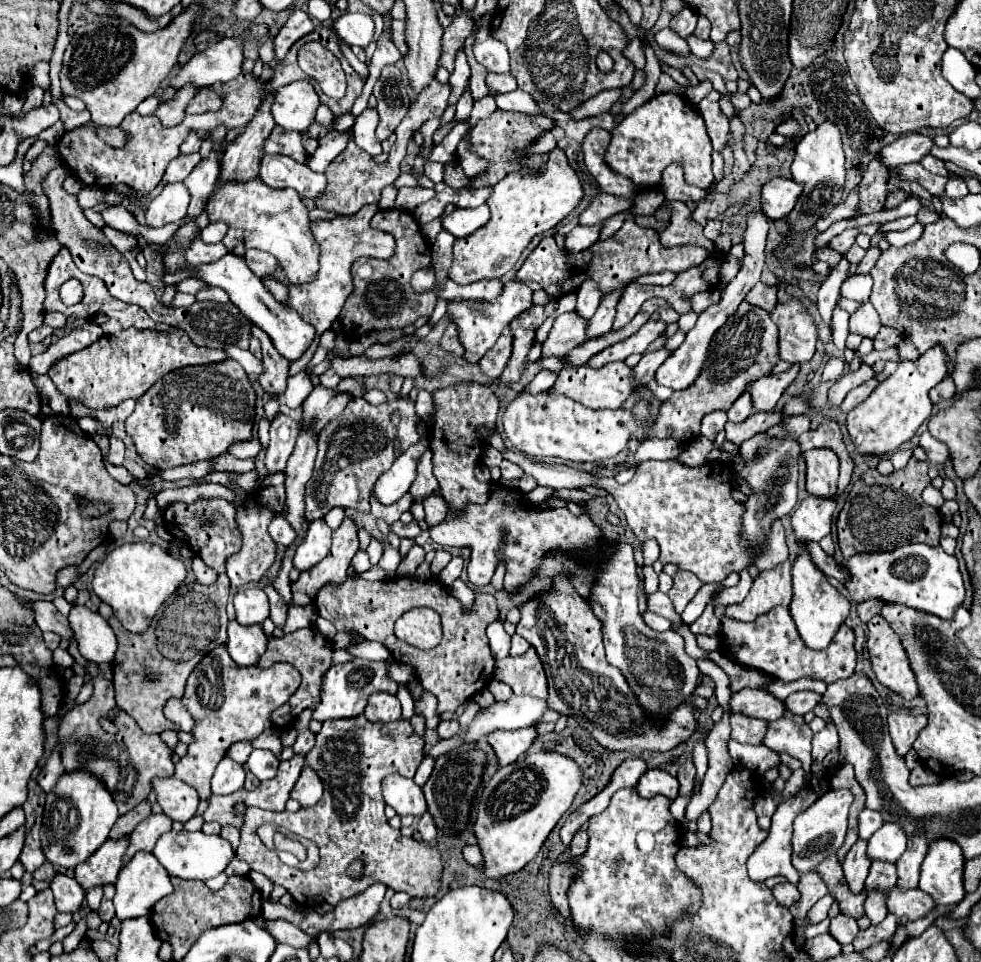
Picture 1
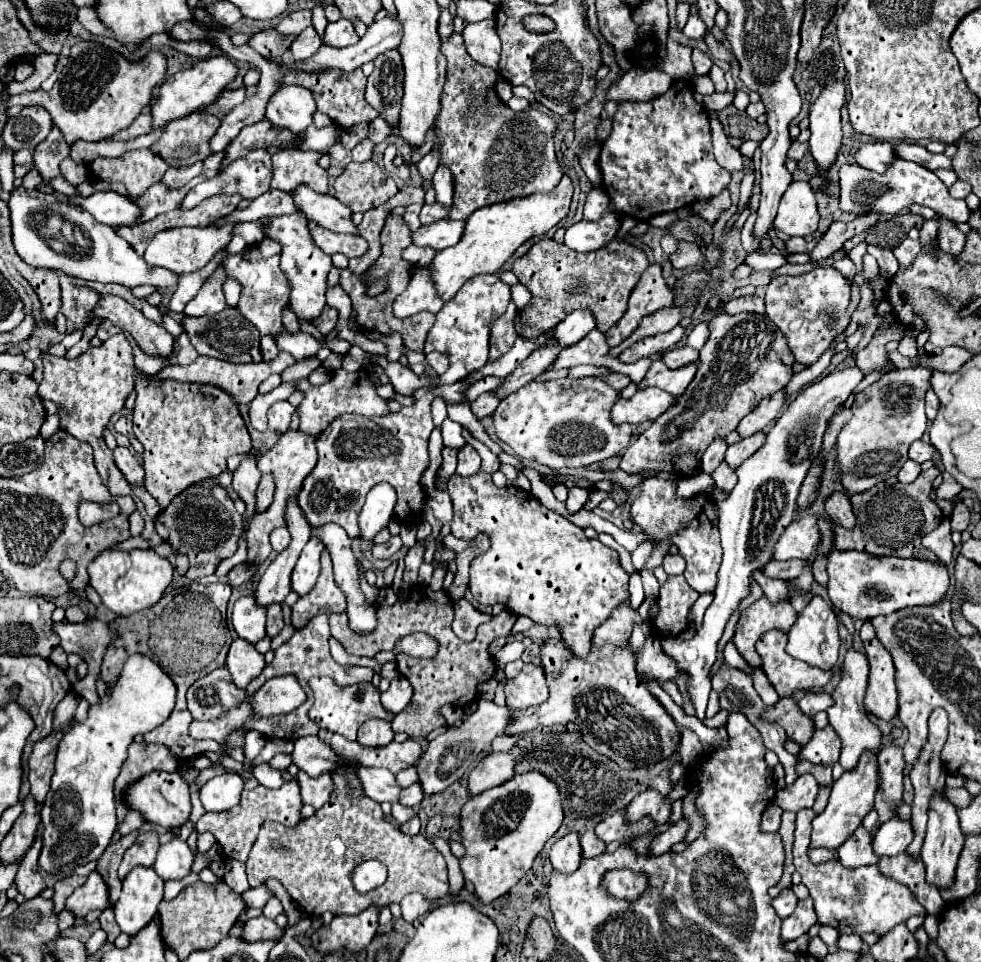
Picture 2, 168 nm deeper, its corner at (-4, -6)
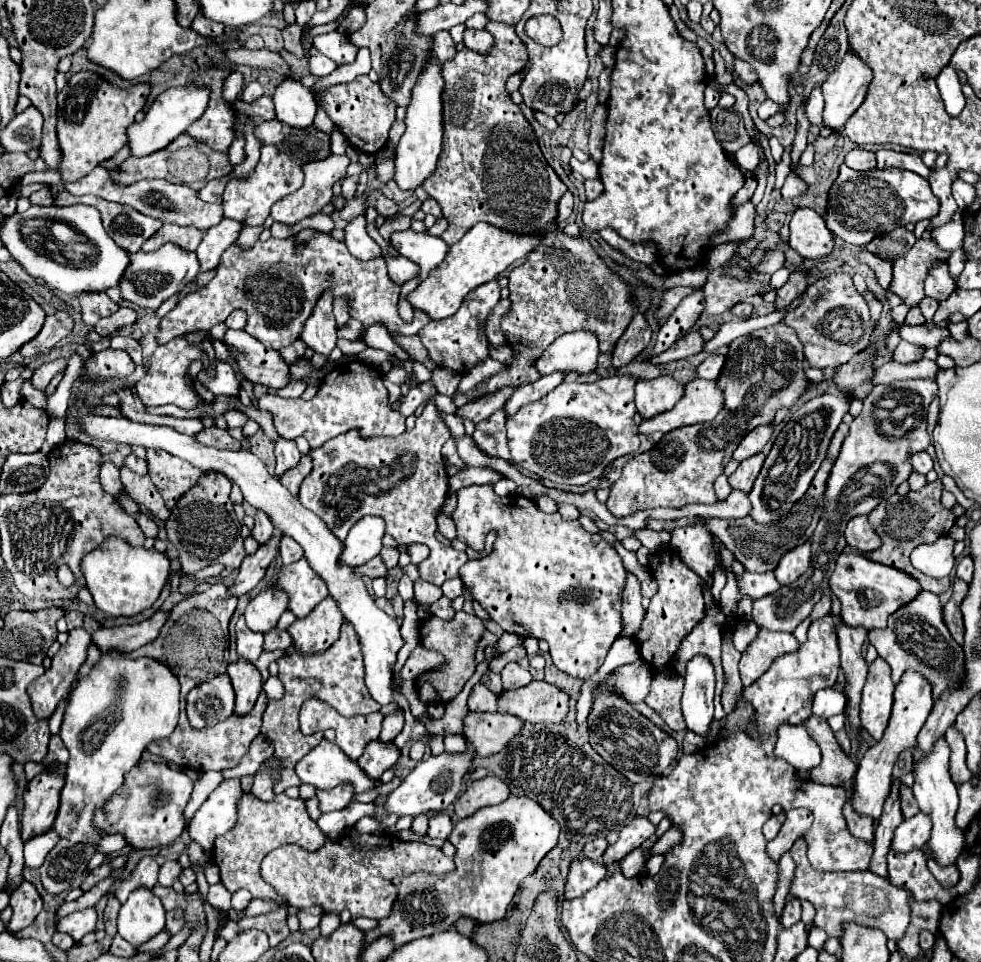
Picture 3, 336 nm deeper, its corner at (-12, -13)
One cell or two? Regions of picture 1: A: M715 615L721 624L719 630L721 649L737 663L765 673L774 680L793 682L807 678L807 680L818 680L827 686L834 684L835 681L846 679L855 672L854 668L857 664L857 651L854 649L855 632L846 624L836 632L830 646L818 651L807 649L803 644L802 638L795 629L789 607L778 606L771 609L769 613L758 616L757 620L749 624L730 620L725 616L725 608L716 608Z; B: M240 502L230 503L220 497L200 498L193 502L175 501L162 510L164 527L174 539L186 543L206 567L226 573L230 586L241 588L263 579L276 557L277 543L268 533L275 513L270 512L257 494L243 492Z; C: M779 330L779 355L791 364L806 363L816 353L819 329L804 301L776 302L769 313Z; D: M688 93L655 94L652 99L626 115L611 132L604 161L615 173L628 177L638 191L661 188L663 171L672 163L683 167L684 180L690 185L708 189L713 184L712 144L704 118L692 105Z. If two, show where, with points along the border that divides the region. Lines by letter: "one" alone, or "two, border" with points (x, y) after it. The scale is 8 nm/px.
A: one
B: two, border (234, 504), (234, 519), (241, 537), (241, 546), (225, 560), (225, 571)
C: one
D: one

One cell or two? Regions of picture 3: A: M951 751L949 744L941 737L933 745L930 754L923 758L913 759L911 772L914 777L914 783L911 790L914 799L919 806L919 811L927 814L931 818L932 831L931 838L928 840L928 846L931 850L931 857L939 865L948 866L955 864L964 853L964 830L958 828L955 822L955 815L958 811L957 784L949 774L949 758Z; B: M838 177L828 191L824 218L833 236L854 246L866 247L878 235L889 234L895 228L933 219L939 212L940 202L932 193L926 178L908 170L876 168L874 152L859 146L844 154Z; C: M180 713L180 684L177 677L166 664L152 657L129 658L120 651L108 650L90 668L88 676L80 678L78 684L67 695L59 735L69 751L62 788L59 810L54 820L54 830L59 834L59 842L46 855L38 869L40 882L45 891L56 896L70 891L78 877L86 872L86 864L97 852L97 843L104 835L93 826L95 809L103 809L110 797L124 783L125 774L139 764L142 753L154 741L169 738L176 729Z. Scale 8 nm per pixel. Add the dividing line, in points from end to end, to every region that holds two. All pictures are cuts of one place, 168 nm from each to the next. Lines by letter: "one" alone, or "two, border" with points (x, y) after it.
A: one
B: two, border (843, 163), (854, 170), (868, 171), (875, 169)
C: one

